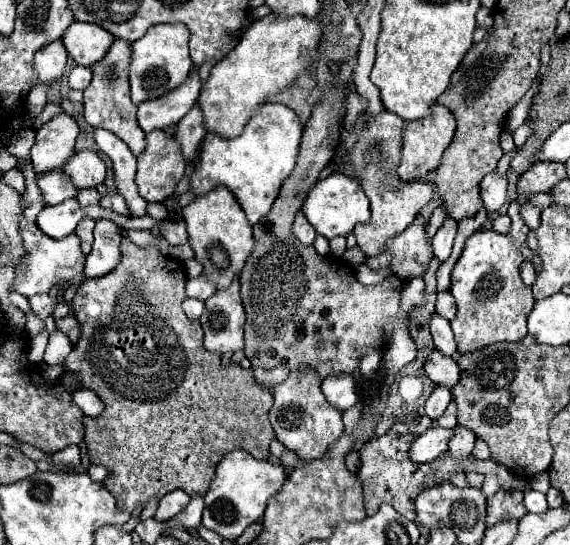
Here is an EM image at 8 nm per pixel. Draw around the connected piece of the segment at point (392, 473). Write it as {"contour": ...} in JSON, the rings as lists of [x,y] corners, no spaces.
{"contour":[[[394,424],[388,434],[382,438],[372,438],[360,448],[360,470],[358,470],[358,480],[364,490],[364,508],[366,514],[374,514],[380,504],[390,504],[396,508],[398,514],[402,514],[408,520],[414,520],[414,498],[418,492],[424,488],[424,466],[414,466],[408,460],[408,450],[410,450],[410,436],[404,424]]]}

